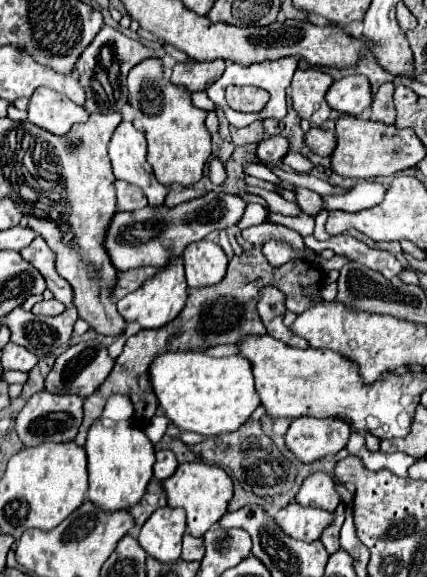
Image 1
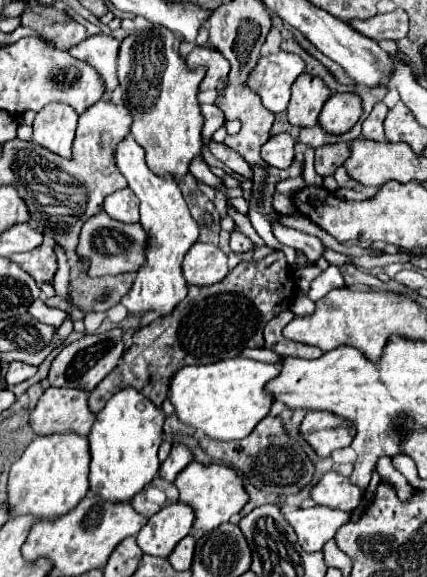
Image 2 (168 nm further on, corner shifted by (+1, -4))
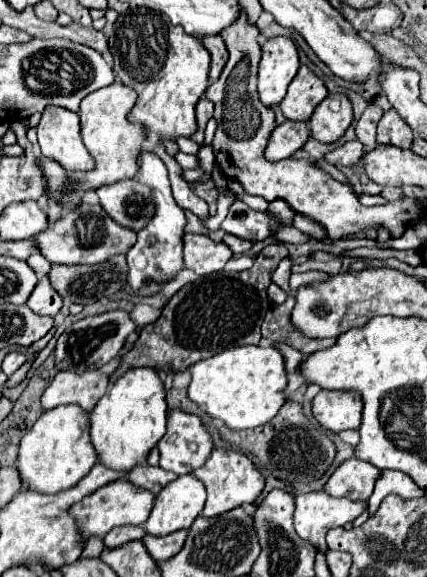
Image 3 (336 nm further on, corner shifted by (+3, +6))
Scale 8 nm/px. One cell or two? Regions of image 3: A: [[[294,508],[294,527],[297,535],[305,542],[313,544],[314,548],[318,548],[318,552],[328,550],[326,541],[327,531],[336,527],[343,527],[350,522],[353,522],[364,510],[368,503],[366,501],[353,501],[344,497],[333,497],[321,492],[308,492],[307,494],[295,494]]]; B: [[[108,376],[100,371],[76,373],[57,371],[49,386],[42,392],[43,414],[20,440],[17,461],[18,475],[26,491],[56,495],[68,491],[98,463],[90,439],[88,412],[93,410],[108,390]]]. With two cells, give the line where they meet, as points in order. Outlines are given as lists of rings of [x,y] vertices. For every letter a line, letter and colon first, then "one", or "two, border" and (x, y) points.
A: one
B: two, border (44, 411), (60, 405), (74, 403), (87, 413)

